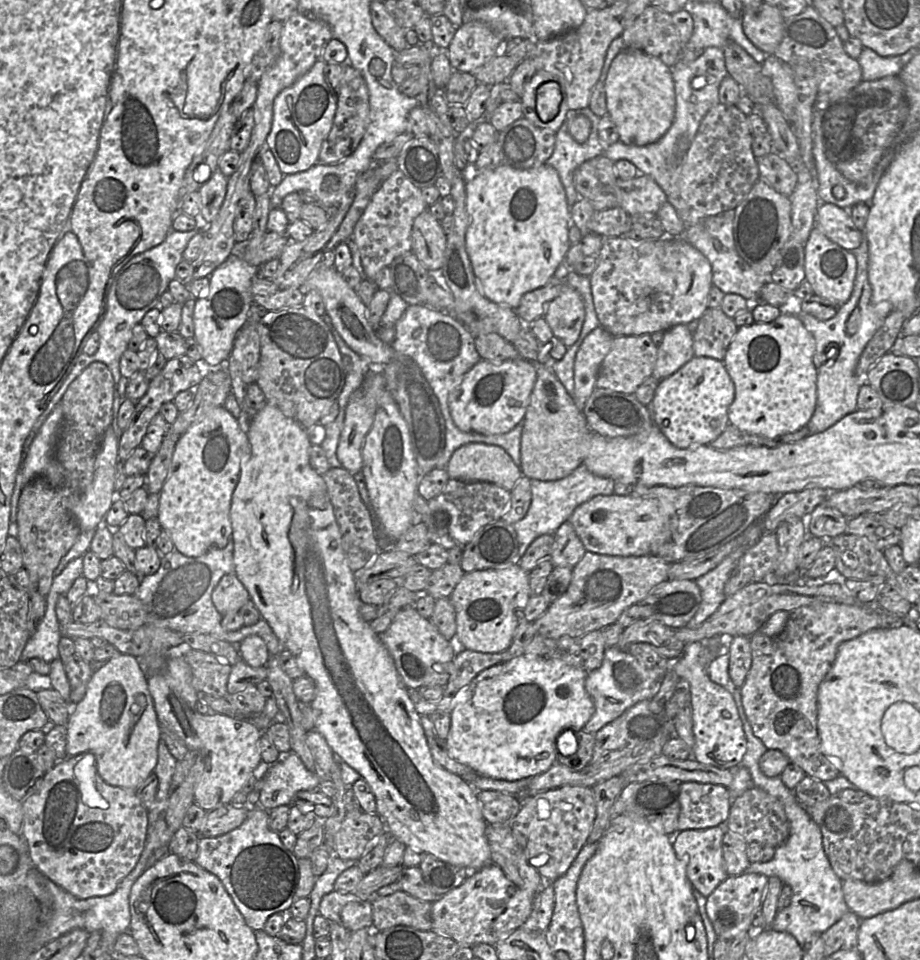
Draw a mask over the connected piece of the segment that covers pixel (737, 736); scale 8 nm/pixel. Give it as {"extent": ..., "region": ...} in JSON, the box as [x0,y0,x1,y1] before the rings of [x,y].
{"extent":[672,641,747,770],"region":[[[701,641],[690,643],[686,645],[683,654],[672,661],[672,669],[681,680],[688,683],[690,689],[692,729],[695,738],[692,758],[701,764],[735,770],[740,766],[747,748],[743,724],[731,687],[714,683],[708,676],[707,666],[700,663],[699,657],[703,646]]]}

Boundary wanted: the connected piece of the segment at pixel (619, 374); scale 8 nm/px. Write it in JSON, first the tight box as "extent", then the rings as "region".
{"extent":[596,334,658,394],"region":[[[649,334],[617,336],[613,338],[610,352],[604,358],[596,380],[596,388],[634,394],[636,389],[652,376],[657,360],[658,347]]]}

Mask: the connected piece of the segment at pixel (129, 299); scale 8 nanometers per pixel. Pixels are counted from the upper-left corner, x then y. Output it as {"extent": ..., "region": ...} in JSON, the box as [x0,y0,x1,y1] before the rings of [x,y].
{"extent":[84,217,203,417],"region":[[[200,217],[193,218],[197,220],[196,229],[186,232],[171,230],[162,243],[128,260],[111,281],[106,296],[106,309],[96,331],[99,335],[99,347],[95,354],[90,355],[92,361],[84,366],[87,368],[95,359],[95,362],[102,362],[110,369],[114,380],[113,417],[118,415],[122,403],[118,394],[121,356],[128,350],[134,326],[141,323],[149,310],[160,306],[162,295],[168,290],[170,282],[176,279],[176,267],[183,260],[183,253],[189,241],[199,230],[203,232]]]}

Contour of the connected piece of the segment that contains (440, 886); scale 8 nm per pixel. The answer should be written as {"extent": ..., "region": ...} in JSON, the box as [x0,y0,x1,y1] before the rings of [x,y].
{"extent":[419,853,471,897],"region":[[[422,853],[419,868],[426,884],[437,897],[460,886],[471,873],[466,868],[446,863],[427,853]]]}

